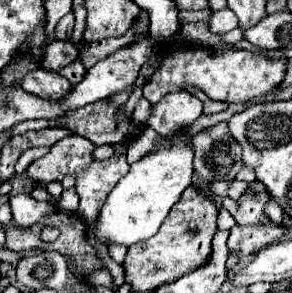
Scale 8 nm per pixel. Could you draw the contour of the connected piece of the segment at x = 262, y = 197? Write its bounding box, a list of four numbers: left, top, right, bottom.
[223,181,269,225]

